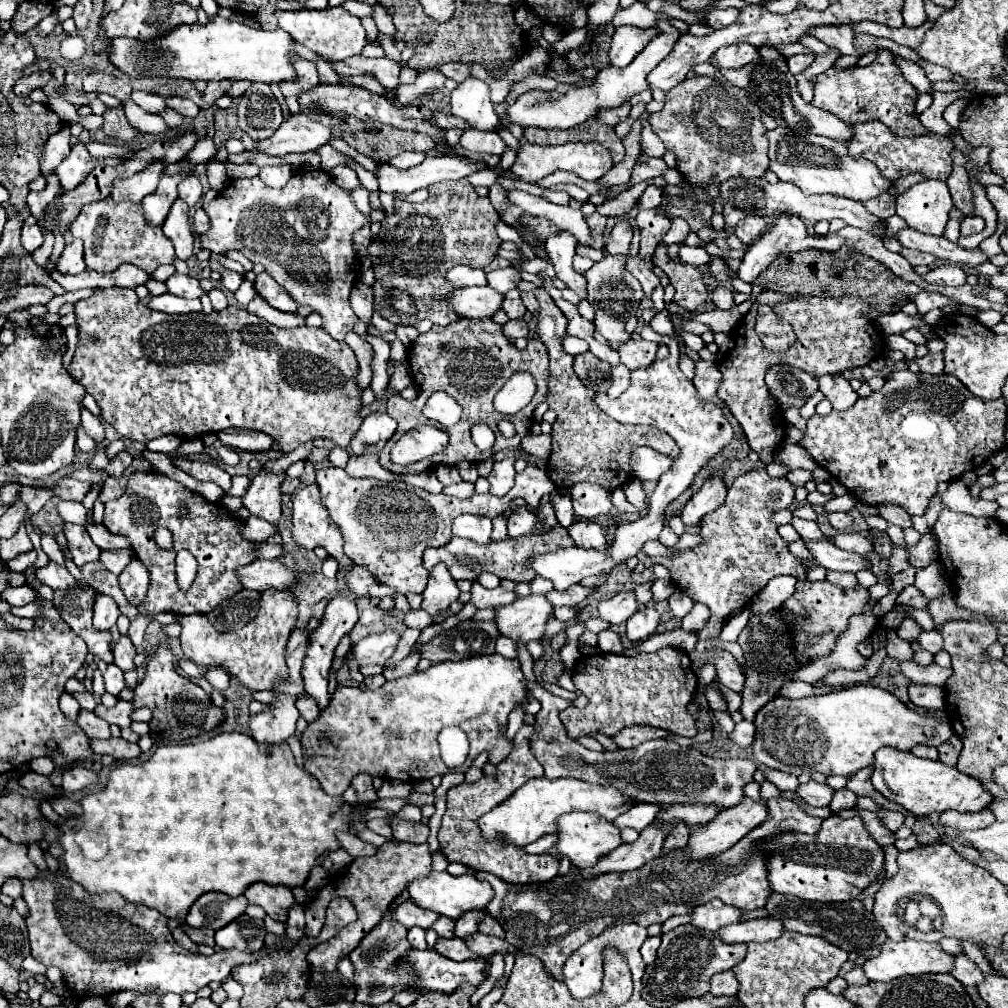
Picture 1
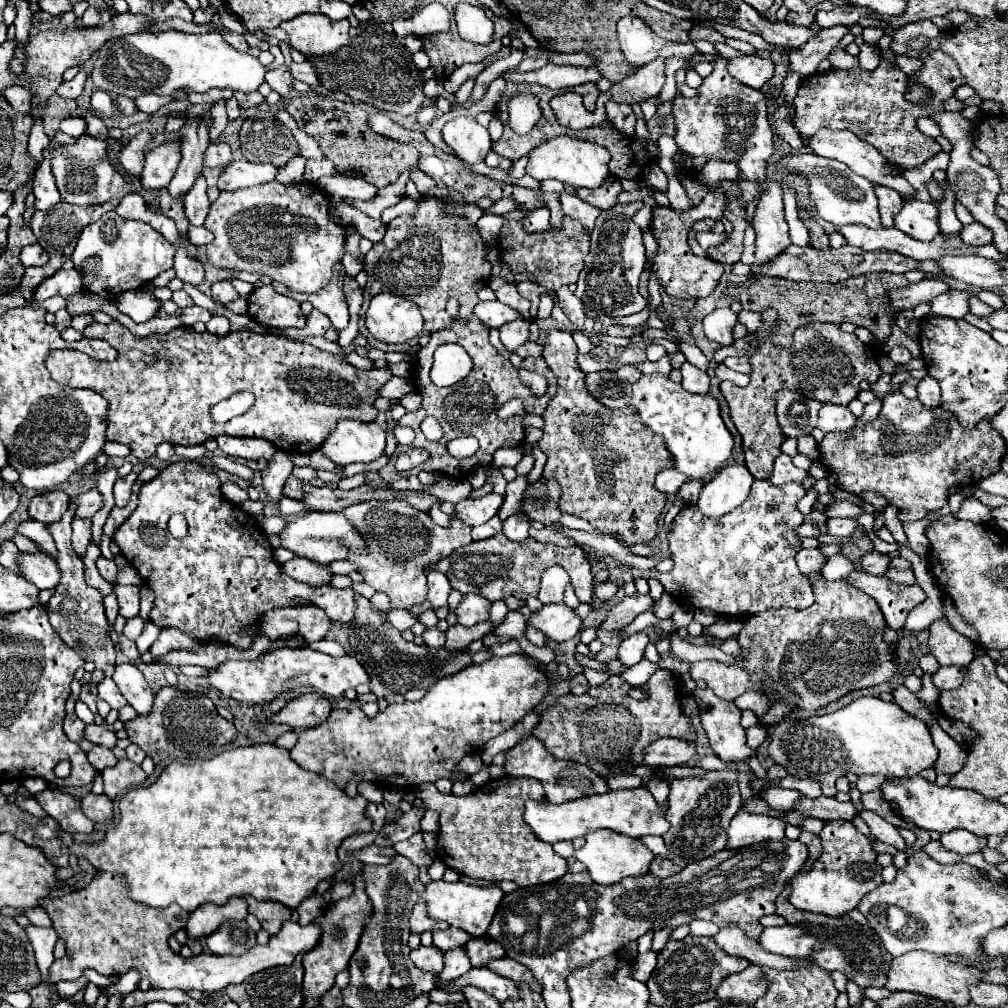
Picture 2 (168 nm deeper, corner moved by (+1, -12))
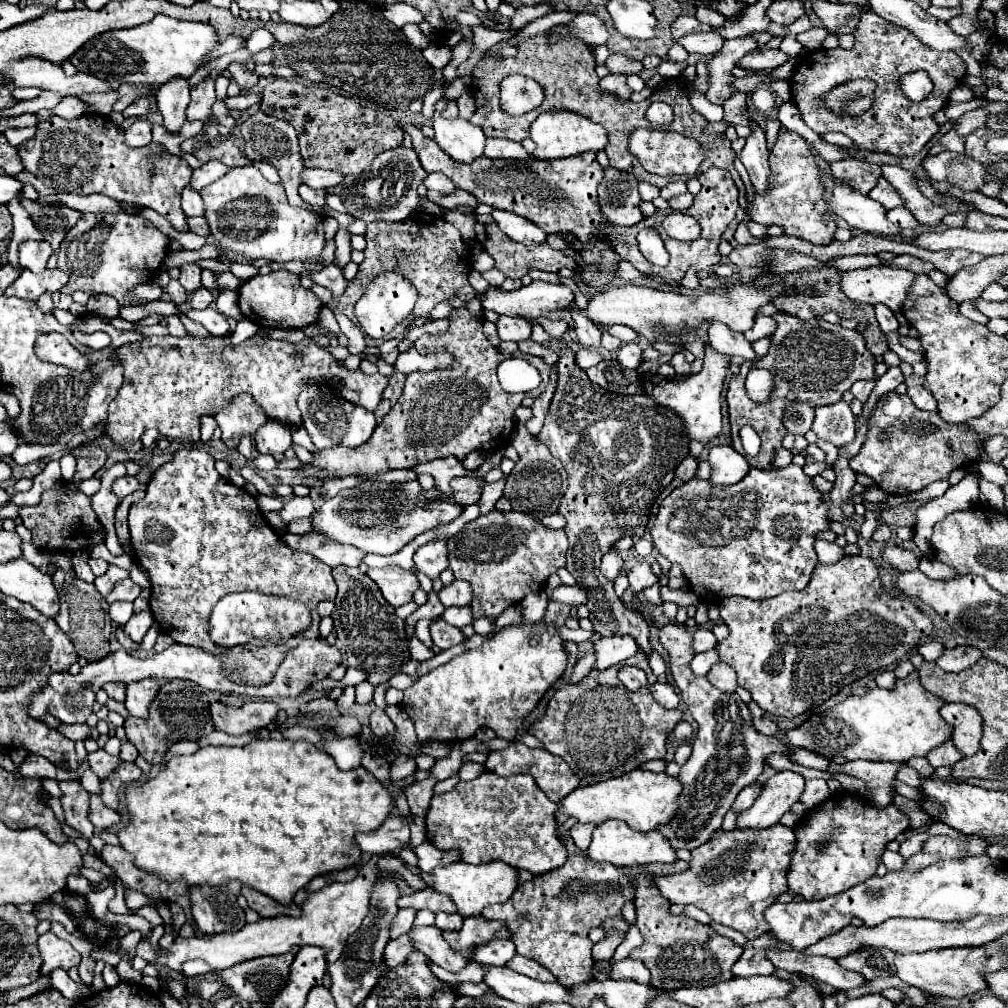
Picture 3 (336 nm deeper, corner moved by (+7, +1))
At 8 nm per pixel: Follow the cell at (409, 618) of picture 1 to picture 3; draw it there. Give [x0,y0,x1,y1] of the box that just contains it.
[430,618,464,650]

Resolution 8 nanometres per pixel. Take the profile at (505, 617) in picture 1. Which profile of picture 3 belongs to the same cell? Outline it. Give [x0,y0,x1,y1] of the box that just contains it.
[552,586,586,606]

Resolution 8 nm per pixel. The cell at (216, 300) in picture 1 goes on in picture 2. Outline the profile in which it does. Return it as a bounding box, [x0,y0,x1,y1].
[206,315,230,335]

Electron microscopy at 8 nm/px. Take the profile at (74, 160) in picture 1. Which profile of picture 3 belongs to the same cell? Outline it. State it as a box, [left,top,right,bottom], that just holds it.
[18,114,194,232]

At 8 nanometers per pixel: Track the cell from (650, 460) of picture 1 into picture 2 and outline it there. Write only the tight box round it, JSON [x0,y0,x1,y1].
[656,469,688,495]

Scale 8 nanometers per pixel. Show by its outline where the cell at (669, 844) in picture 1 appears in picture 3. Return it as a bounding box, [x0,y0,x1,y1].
[626,860,742,990]

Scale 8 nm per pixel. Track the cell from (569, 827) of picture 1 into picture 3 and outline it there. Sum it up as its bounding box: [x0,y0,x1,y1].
[588,820,676,866]

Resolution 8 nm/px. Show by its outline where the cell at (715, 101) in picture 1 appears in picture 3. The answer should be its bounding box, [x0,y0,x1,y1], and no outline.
[706,38,758,104]

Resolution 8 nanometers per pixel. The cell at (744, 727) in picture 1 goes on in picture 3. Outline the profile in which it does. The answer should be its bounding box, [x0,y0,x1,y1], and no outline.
[754,718,778,734]

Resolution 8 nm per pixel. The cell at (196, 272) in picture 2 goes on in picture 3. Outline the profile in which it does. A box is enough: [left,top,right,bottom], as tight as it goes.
[180,262,200,292]

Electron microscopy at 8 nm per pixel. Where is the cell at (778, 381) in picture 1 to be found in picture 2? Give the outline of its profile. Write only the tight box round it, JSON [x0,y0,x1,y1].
[776,391,820,437]

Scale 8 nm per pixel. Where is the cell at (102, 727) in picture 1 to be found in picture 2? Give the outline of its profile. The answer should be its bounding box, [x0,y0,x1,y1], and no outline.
[88,745,118,771]

